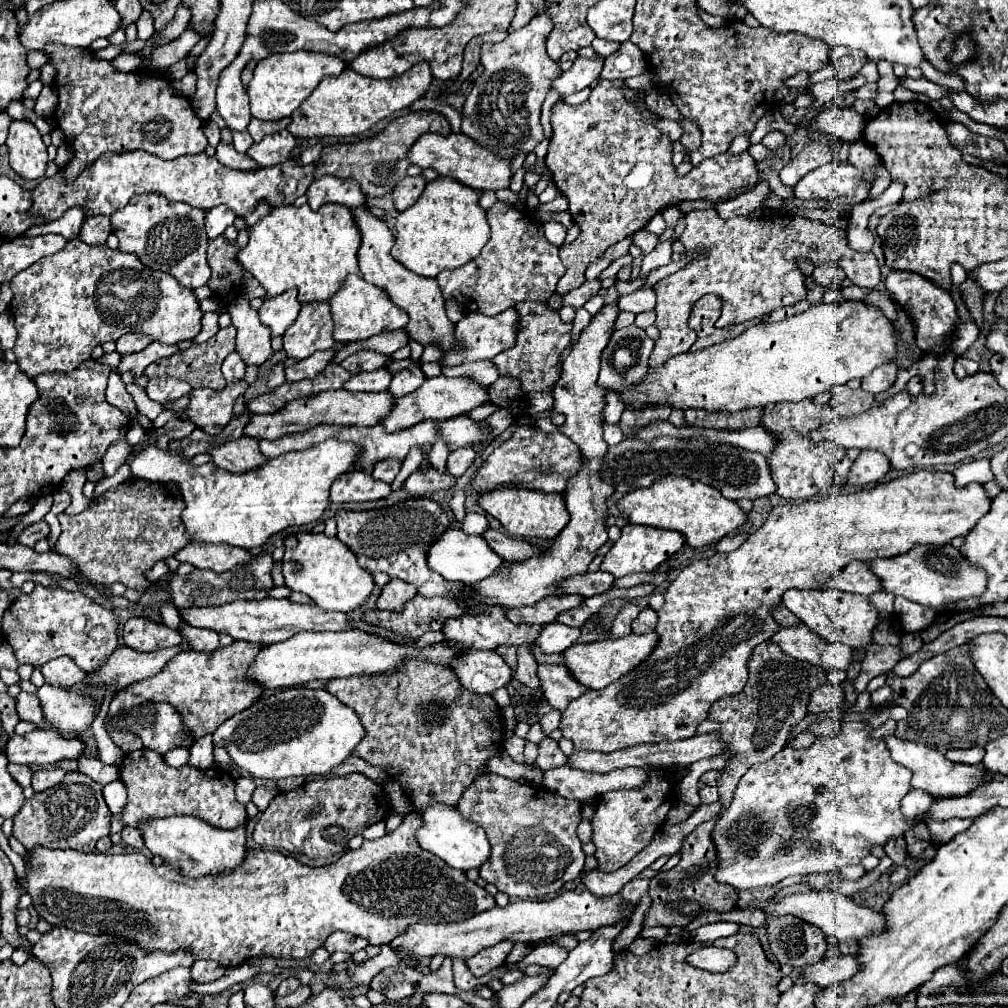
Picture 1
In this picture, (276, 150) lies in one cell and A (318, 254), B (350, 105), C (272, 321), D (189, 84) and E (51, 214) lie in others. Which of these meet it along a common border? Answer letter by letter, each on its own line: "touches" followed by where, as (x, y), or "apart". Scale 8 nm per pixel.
A: apart
B: touches (292, 133)
C: apart
D: apart
E: touches (276, 164)

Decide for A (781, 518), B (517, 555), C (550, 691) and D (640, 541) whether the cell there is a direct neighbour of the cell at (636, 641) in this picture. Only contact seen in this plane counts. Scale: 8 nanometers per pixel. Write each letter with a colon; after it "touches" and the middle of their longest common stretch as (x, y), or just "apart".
A: touches (634, 669)
B: apart
C: touches (576, 678)
D: apart

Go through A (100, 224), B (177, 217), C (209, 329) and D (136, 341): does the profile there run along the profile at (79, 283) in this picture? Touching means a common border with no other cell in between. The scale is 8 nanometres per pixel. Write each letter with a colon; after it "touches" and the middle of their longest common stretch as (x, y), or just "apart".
A: touches (89, 244)
B: touches (155, 268)
C: touches (201, 327)
D: touches (137, 333)

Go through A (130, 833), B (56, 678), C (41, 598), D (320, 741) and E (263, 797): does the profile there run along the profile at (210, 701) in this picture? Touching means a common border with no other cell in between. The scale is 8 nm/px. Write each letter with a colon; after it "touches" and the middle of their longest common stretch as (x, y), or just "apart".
A: apart
B: apart
C: apart
D: touches (236, 714)
E: apart

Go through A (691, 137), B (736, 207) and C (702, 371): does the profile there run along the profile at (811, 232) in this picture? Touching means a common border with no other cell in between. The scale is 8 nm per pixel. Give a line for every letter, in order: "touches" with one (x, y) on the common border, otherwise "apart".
A: apart
B: touches (731, 216)
C: touches (668, 359)

